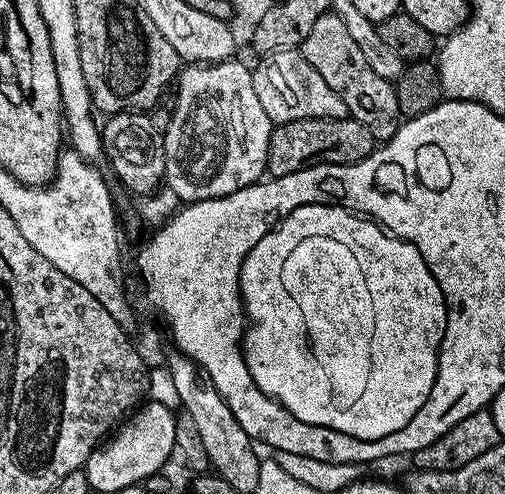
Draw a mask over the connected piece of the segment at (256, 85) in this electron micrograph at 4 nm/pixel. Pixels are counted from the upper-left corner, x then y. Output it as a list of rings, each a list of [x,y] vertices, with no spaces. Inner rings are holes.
[[[298,49],[278,50],[258,60],[259,67],[254,67],[251,75],[253,92],[257,92],[257,100],[261,100],[261,108],[265,108],[265,116],[269,116],[272,124],[302,118],[348,117],[345,100],[325,84],[321,72],[317,72]]]

